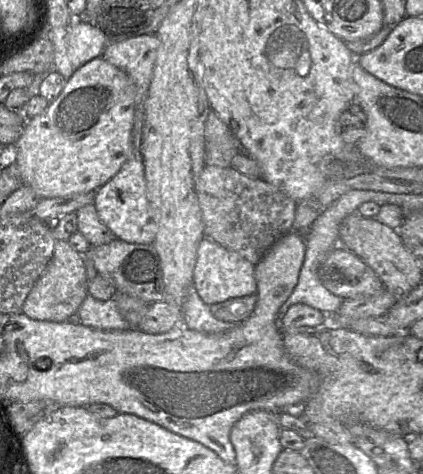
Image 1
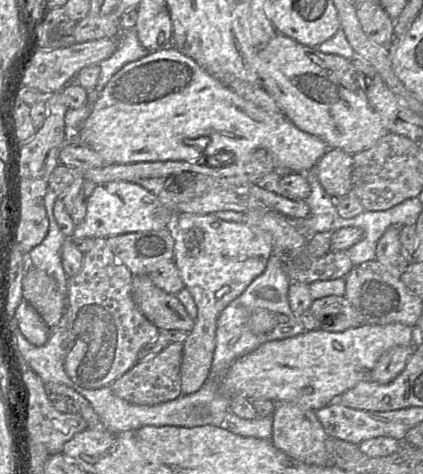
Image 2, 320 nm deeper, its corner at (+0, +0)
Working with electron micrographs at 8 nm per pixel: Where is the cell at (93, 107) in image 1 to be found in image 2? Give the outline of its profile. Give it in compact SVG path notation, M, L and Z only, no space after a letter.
M173 46L166 47L147 56L123 66L105 85L96 101L91 106L91 113L77 130L78 140L93 151L97 152L110 164L130 164L139 162L186 161L204 162L208 157L218 155L220 152L234 154L235 162L244 162L257 149L268 150L277 163L277 168L285 169L290 173L306 174L331 148L321 139L298 129L282 112L273 113L264 111L252 102L245 100L229 87L212 77L195 60L189 58Z

